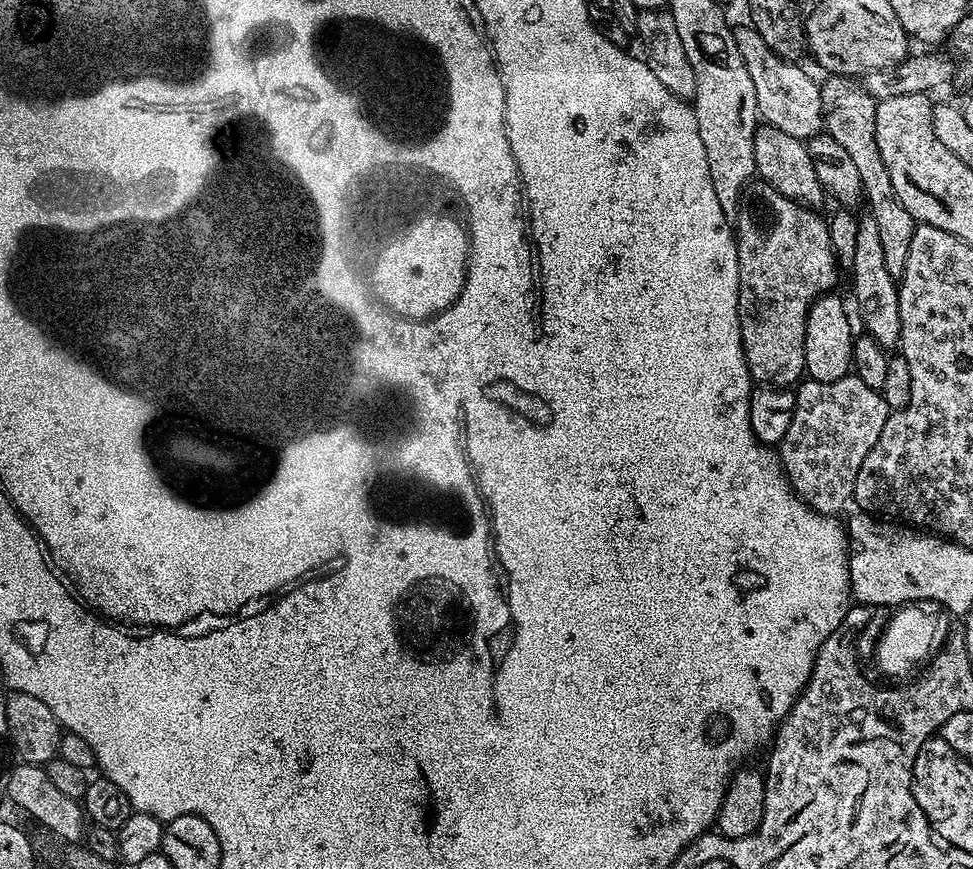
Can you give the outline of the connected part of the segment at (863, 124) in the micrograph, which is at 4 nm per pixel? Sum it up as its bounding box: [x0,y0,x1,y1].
[820,76,917,278]

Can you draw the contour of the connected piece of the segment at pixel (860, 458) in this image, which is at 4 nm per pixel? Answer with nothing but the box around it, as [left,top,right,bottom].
[778,374,890,513]

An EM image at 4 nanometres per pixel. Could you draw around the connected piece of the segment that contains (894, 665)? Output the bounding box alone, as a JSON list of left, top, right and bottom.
[874,600,952,680]

